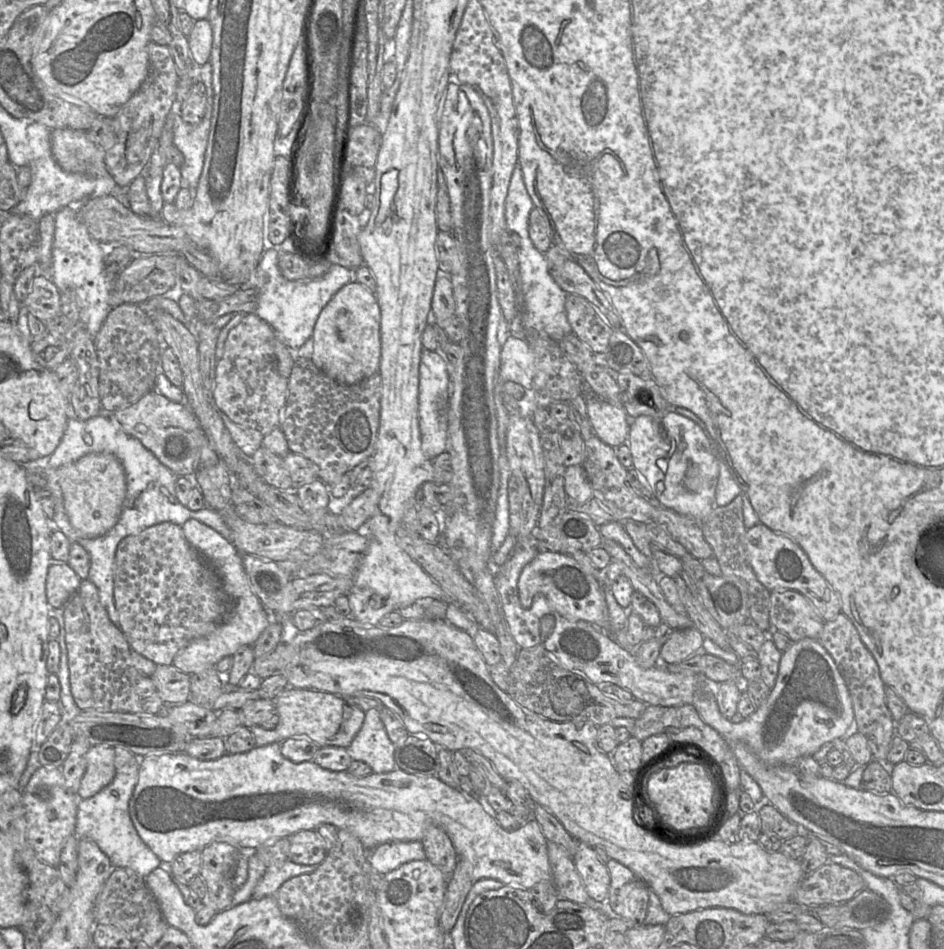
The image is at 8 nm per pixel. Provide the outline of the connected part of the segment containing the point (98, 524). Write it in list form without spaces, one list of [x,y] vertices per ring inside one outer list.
[[[90,453],[57,469],[69,521],[83,538],[97,538],[118,522],[126,497],[126,476],[120,460],[109,453]]]

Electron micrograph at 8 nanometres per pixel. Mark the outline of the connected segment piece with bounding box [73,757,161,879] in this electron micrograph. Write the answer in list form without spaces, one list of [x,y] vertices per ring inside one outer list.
[[[140,758],[116,770],[112,782],[96,795],[80,799],[76,816],[74,836],[94,841],[108,856],[115,868],[124,868],[145,879],[154,869],[159,868],[161,860],[139,837],[129,814],[129,802],[138,778]]]

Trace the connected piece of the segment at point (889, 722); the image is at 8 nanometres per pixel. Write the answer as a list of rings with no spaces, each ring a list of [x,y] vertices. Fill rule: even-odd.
[[[842,612],[834,619],[825,621],[819,641],[834,660],[846,682],[852,699],[857,731],[866,737],[872,757],[887,764],[895,735],[895,722],[886,705],[884,682],[873,655],[861,641],[854,624]]]

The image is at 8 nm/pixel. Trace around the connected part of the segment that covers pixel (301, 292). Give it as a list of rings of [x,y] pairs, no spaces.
[[[274,248],[264,250],[250,283],[243,287],[253,287],[258,294],[255,314],[266,321],[292,351],[296,352],[310,337],[322,311],[331,298],[344,285],[354,279],[353,271],[332,263],[329,270],[316,279],[288,280],[280,272],[279,251]]]

